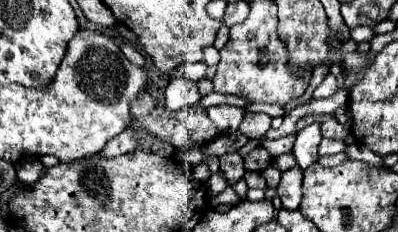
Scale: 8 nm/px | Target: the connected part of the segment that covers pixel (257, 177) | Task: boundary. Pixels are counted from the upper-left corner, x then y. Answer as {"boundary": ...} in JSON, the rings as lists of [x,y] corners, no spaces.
{"boundary":[[[246,170],[243,178],[248,188],[265,189],[267,187],[264,178],[259,172]]]}

